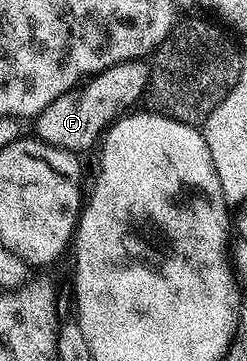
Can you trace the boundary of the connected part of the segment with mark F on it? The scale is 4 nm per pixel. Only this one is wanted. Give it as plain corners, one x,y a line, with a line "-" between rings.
144,60
123,62
106,68
101,74
94,74
79,88
58,96
41,114
34,119
35,137
63,150
81,152
99,143
103,133
117,117
131,111
140,97
149,93
152,72

